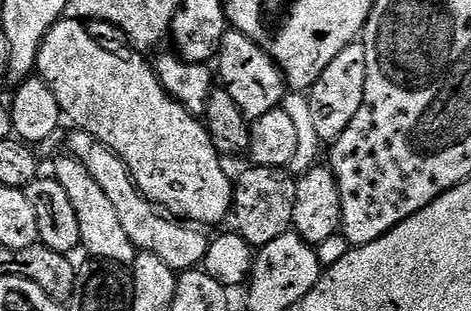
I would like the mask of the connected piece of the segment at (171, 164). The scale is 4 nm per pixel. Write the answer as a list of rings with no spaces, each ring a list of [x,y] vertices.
[[[62,19],[53,25],[40,44],[35,72],[50,87],[50,91],[54,91],[54,99],[58,99],[61,114],[67,120],[69,117],[75,128],[85,129],[120,156],[134,183],[140,188],[140,194],[153,205],[200,227],[220,225],[227,217],[229,220],[233,212],[234,181],[232,177],[228,178],[220,162],[221,150],[217,142],[213,141],[207,124],[164,90],[155,68],[140,58],[143,56],[119,57],[103,49],[88,34],[88,29],[89,26],[79,19]]]

